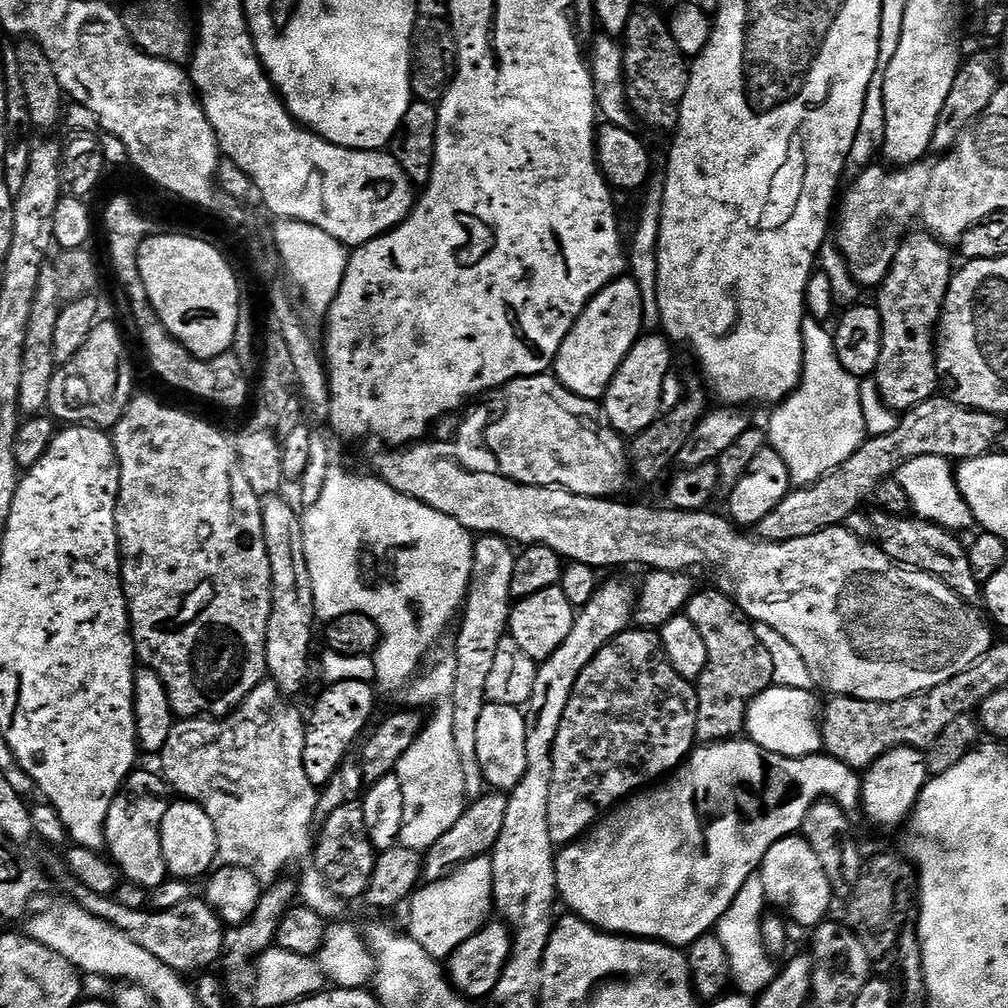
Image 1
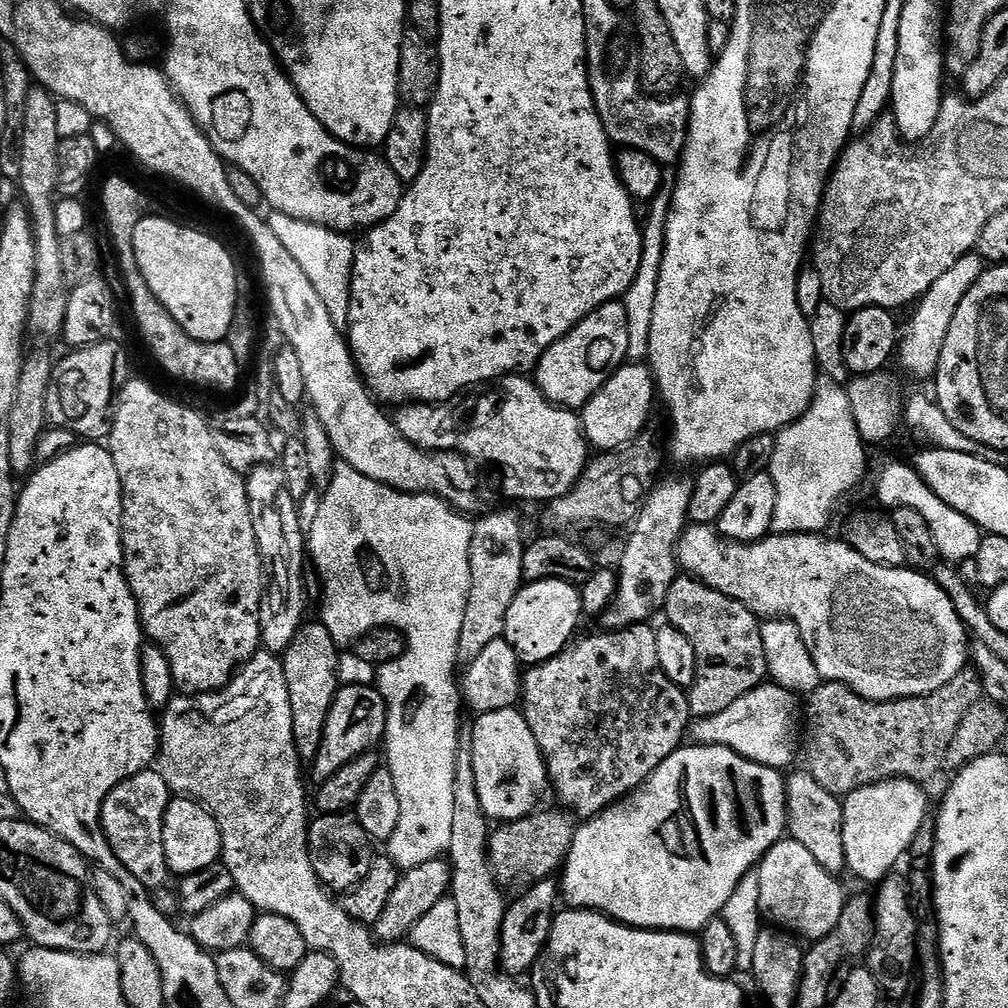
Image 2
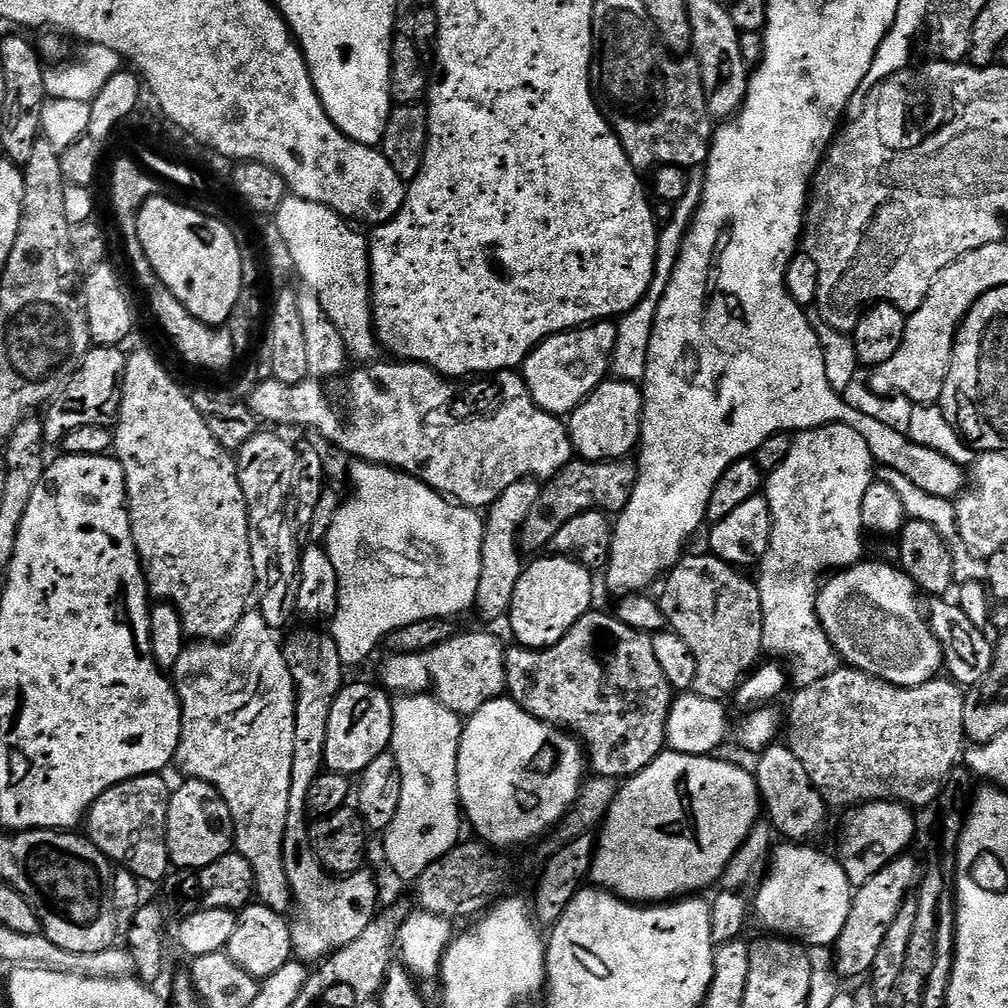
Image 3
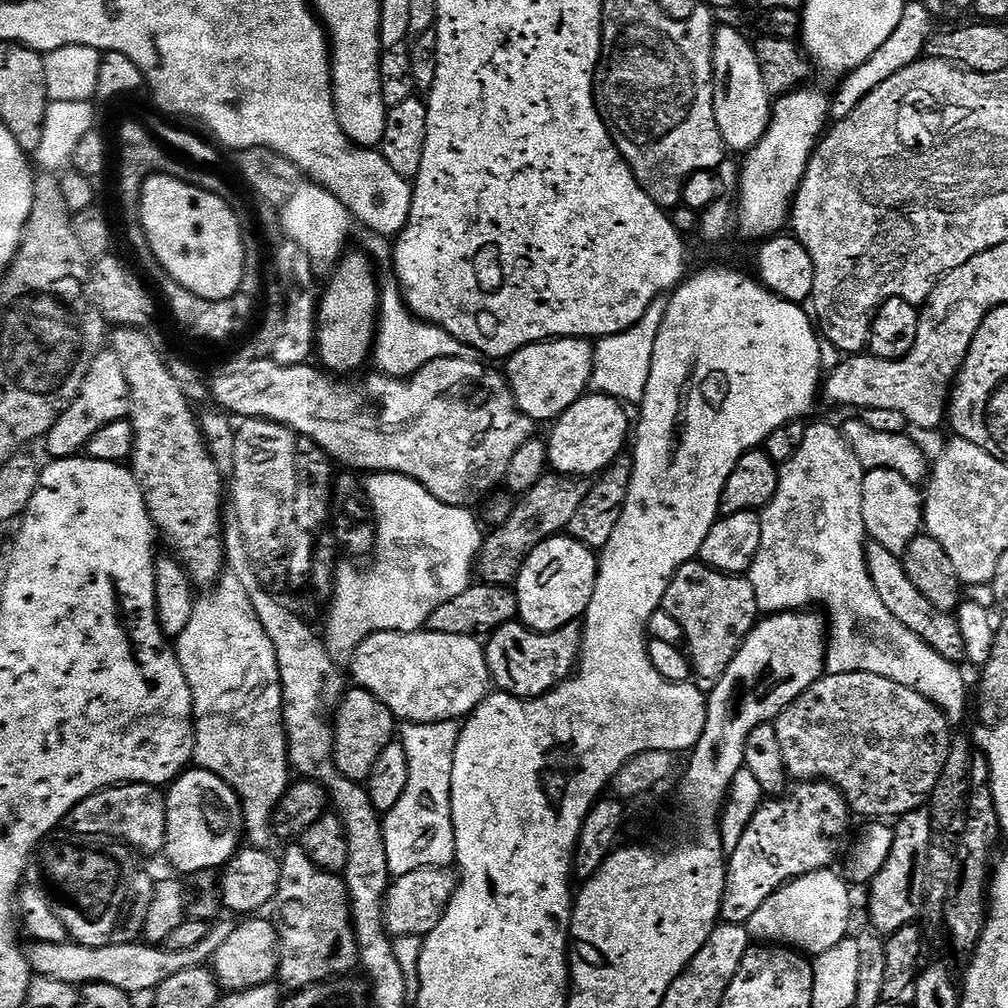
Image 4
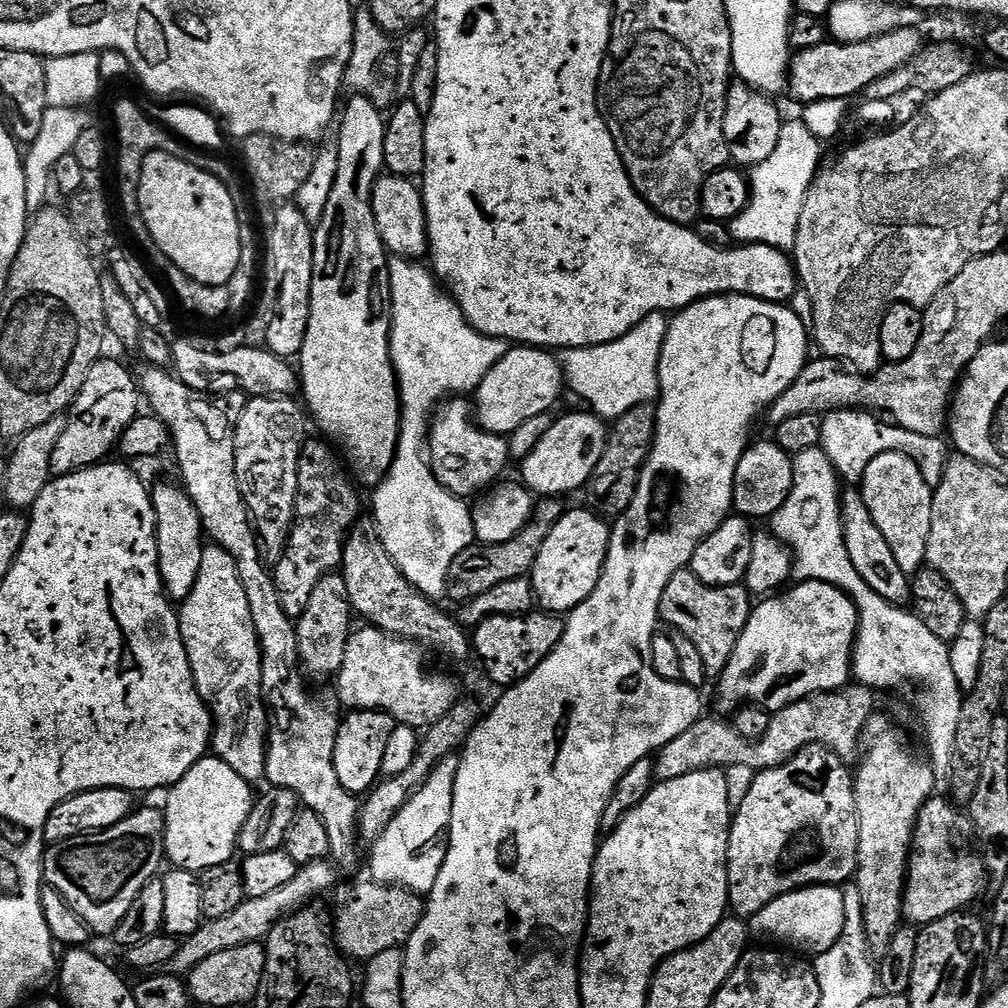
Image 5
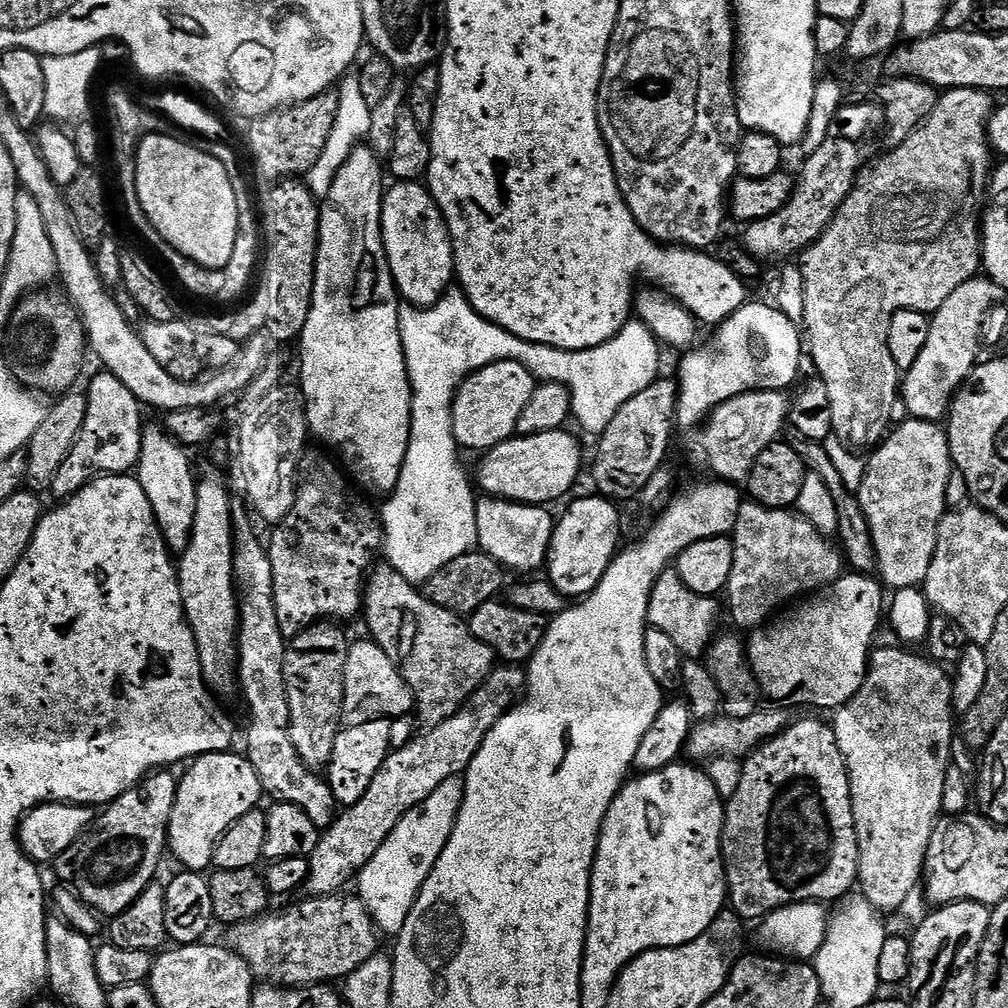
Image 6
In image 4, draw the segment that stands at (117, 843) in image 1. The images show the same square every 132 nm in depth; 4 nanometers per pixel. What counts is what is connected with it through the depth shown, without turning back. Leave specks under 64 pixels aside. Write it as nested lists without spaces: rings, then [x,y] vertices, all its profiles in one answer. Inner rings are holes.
[[[117,784],[114,788],[103,788],[70,810],[66,828],[73,836],[107,838],[128,845],[137,853],[163,853],[166,842],[165,793],[154,784]]]

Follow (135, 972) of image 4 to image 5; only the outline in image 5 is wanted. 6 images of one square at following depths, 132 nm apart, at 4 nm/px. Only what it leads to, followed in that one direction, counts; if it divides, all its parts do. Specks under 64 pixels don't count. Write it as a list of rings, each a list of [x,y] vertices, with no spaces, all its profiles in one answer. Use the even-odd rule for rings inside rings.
[[[328,860],[297,867],[294,878],[290,878],[286,886],[266,894],[263,898],[246,898],[242,906],[238,906],[238,910],[222,918],[205,920],[198,930],[194,930],[194,934],[183,937],[174,958],[168,963],[167,971],[171,975],[184,978],[194,970],[194,966],[206,962],[206,958],[211,958],[213,954],[222,954],[222,950],[234,950],[234,946],[258,944],[267,940],[270,930],[274,930],[278,921],[283,920],[285,916],[291,916],[299,908],[309,907],[315,901],[312,900],[315,896],[330,891],[336,884],[336,876],[338,877],[337,869]]]

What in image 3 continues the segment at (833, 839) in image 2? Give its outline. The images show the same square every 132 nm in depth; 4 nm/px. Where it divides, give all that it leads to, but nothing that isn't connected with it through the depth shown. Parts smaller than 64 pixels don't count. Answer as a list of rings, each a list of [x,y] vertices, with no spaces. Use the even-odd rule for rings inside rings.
[[[773,742],[759,753],[754,775],[760,787],[760,799],[766,820],[773,824],[784,835],[788,842],[812,842],[824,828],[828,820],[829,805],[825,797],[810,782],[810,774],[806,774],[802,762],[798,762],[798,754],[788,749],[787,743]]]

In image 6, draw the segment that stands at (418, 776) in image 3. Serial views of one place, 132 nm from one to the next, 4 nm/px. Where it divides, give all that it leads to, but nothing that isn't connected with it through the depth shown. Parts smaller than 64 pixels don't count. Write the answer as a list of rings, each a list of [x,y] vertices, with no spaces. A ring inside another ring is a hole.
[[[464,776],[446,778],[446,782],[442,782],[442,786],[438,786],[430,798],[426,798],[426,802],[406,813],[402,822],[394,826],[390,838],[382,842],[374,858],[370,858],[370,862],[360,869],[358,895],[368,907],[372,922],[381,933],[389,932],[392,938],[399,936],[430,870],[434,870],[454,830],[463,801]]]

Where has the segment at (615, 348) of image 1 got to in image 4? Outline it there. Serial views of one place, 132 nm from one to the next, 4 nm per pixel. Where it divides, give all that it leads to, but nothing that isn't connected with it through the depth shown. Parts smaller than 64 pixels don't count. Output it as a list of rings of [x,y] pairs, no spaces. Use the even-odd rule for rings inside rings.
[[[574,336],[542,340],[539,344],[528,344],[507,357],[507,364],[506,375],[516,405],[531,420],[552,422],[589,391],[594,366],[594,344],[591,339]]]

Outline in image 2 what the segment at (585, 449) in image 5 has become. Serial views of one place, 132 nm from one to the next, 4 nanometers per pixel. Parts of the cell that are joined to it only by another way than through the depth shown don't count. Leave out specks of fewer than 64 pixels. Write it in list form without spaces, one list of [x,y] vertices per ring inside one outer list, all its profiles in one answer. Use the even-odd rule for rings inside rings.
[[[625,362],[590,398],[590,402],[582,409],[584,436],[593,449],[600,452],[615,452],[617,448],[625,448],[631,440],[638,438],[640,433],[649,427],[648,419],[652,416],[652,407],[658,404],[658,389],[652,369],[644,362]]]

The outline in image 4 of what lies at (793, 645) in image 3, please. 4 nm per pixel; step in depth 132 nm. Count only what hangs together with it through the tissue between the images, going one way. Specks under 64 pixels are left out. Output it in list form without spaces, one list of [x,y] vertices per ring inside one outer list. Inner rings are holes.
[[[811,424],[804,429],[802,446],[786,463],[779,465],[778,490],[772,501],[759,513],[762,522],[762,542],[758,554],[746,575],[754,586],[761,613],[799,612],[821,604],[826,613],[826,655],[824,666],[827,675],[866,672],[882,674],[910,690],[918,690],[934,706],[938,706],[953,725],[964,720],[964,707],[969,707],[970,692],[964,685],[959,663],[942,658],[914,630],[906,630],[878,598],[874,582],[868,573],[864,550],[866,533],[862,518],[862,482],[865,468],[855,456],[843,431],[832,424]]]

